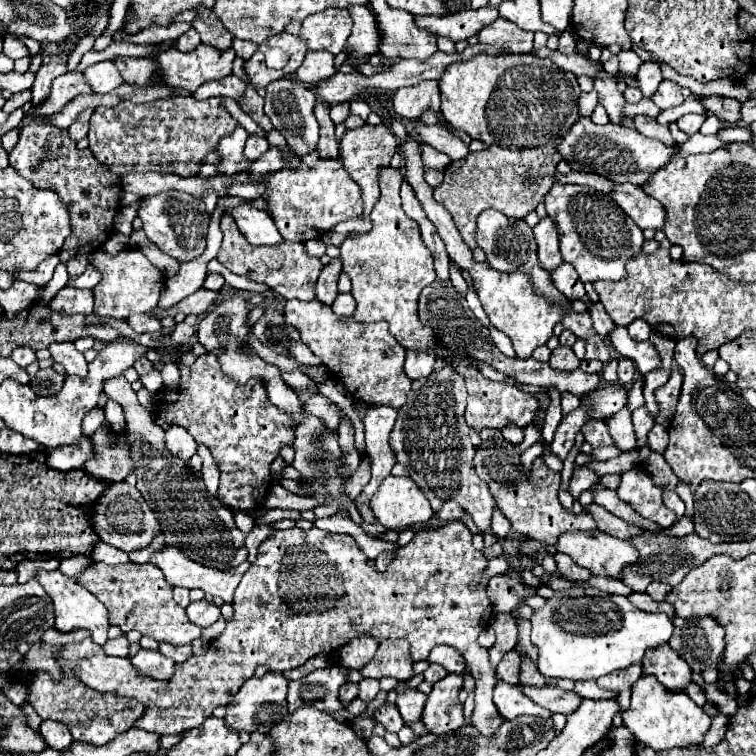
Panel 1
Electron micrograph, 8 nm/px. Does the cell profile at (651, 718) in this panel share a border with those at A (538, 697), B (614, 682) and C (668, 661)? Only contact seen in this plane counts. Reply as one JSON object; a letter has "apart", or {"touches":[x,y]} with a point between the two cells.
{"A":"apart","B":{"touches":[630,693]},"C":{"touches":[661,682]}}

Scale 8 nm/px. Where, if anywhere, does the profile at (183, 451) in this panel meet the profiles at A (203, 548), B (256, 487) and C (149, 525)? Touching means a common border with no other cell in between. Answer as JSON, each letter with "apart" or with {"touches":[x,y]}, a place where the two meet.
{"A":{"touches":[171,451]},"B":{"touches":[184,429]},"C":"apart"}

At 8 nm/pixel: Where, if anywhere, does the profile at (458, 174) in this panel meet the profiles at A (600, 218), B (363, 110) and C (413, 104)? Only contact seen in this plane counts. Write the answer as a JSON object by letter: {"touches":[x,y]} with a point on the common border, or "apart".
{"A":{"touches":[547,191]},"B":"apart","C":"apart"}

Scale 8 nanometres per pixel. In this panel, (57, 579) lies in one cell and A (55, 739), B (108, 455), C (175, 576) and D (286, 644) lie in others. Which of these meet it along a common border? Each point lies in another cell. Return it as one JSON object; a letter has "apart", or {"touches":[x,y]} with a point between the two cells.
{"A":"apart","B":"apart","C":"apart","D":{"touches":[93,641]}}

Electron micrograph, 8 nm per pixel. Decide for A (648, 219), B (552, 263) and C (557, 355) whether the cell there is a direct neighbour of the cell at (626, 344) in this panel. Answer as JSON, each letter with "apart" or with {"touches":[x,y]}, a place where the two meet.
{"A":"apart","B":"apart","C":"apart"}

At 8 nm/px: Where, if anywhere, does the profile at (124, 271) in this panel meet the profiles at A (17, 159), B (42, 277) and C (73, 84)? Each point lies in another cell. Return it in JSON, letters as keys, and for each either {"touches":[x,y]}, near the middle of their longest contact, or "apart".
{"A":{"touches":[94,250]},"B":"apart","C":"apart"}

